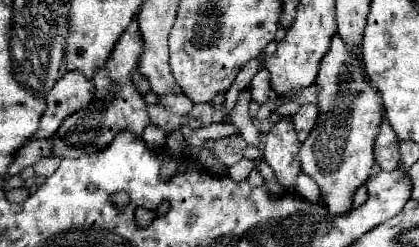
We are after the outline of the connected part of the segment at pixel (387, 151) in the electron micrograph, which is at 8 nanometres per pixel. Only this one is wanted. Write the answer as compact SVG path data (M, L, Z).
M382 119L380 133L374 143L374 159L382 171L398 169L398 145L398 137L394 137L394 131L386 125L386 119Z

